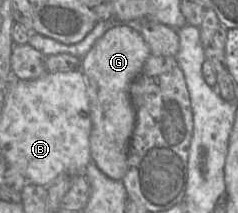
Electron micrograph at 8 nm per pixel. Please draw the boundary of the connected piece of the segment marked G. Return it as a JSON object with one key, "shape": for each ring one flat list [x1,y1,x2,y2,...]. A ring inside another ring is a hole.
{"shape":[[116,24,96,41,81,59,81,71,87,82,92,129,91,161,108,178,122,180,127,170,131,136,136,123,130,87,151,55,136,24]]}

